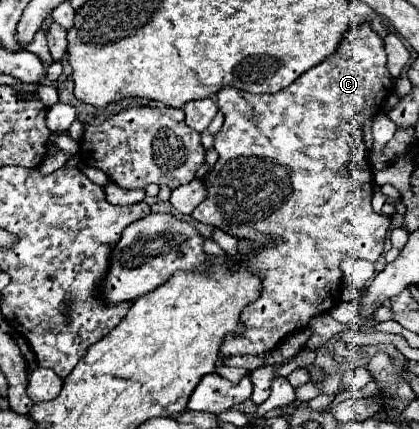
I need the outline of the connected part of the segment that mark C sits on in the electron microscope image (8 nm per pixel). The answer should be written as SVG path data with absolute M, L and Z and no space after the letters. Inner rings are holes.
M358 24L358 26L354 26L354 28L352 28L352 30L350 30L350 32L348 32L348 36L346 36L346 38L344 38L344 42L342 42L342 46L340 46L340 48L338 48L338 50L336 50L336 52L334 52L334 54L332 54L332 56L330 56L330 58L326 58L326 60L324 60L324 62L322 62L322 64L318 64L318 66L314 66L314 68L312 68L312 70L308 70L308 72L304 72L304 74L302 74L302 76L300 76L300 78L298 78L298 80L296 80L296 82L292 82L292 84L290 84L290 86L288 86L288 88L284 88L284 90L280 90L280 92L276 92L276 94L250 94L250 92L240 92L240 90L234 90L234 88L222 88L222 92L218 92L218 94L216 94L216 98L218 98L218 108L220 108L220 112L222 112L222 114L224 114L224 126L222 126L222 128L220 128L220 132L218 132L218 134L216 134L216 144L214 144L214 148L216 148L216 152L218 152L218 162L216 162L216 164L214 164L214 170L212 170L212 172L210 172L210 176L206 176L206 188L208 188L208 198L206 198L206 200L204 200L204 202L202 202L202 204L200 204L200 206L196 206L196 208L194 208L194 212L192 212L192 218L194 218L194 220L198 220L198 222L204 222L204 224L210 224L210 226L216 226L216 228L220 228L220 230L224 230L224 232L228 232L228 234L232 234L232 236L236 236L236 238L250 238L250 240L254 240L254 242L260 242L260 244L266 244L266 248L262 248L262 250L260 250L260 252L258 252L258 254L256 254L256 256L250 256L250 258L248 258L248 260L250 260L250 264L252 264L252 270L256 270L256 272L260 272L260 274L262 274L262 276L264 276L264 284L262 284L262 294L260 294L260 298L258 298L258 300L256 300L256 302L252 302L252 304L250 304L250 306L246 306L246 310L244 310L244 312L242 312L242 316L240 316L240 318L242 318L242 322L244 322L244 328L246 328L246 332L244 332L244 334L242 334L242 336L228 336L228 338L226 338L226 340L224 340L224 344L222 344L222 356L224 356L224 358L230 358L230 356L236 356L236 354L240 354L240 356L262 356L262 354L264 354L264 352L272 352L272 350L274 350L274 348L278 348L278 346L280 346L280 344L282 344L282 340L286 340L286 338L288 338L288 336L290 336L290 334L294 334L294 332L298 332L298 330L304 330L304 328L306 328L306 326L308 326L308 322L310 322L310 318L312 318L312 316L316 316L316 314L324 314L324 312L330 312L330 310L332 310L332 306L336 306L336 304L338 304L338 302L340 302L340 300L342 300L342 292L340 292L340 286L342 286L342 270L340 270L340 264L342 264L342 262L344 262L344 260L346 260L346 258L350 258L350 256L354 256L354 258L366 258L366 260L376 260L376 258L378 258L378 256L380 256L380 254L382 254L382 250L384 250L384 246L382 246L382 242L380 242L380 240L384 240L384 236L386 236L386 232L388 232L388 228L390 228L390 220L388 220L388 218L386 218L386 216L380 216L380 214L376 214L376 212L374 212L374 208L372 208L372 194L374 194L374 192L372 192L372 190L364 190L364 188L372 188L372 168L368 168L368 148L366 148L366 144L364 144L364 140L362 140L362 128L360 128L360 126L362 126L362 124L364 124L364 120L372 120L372 116L374 116L374 114L376 114L376 112L378 112L378 108L382 108L382 102L384 102L384 98L386 98L386 96L388 96L388 88L386 88L386 84L390 84L390 86L392 86L392 82L390 82L390 80L394 80L394 78L392 78L392 76L390 76L390 72L388 72L388 68L386 68L386 52L384 52L384 42L382 42L382 40L380 40L380 36L378 36L378 34L376 34L376 32L374 32L374 30L372 30L372 28L370 28L370 26L368 26L368 24ZM346 120L360 120L360 126L358 126L358 122L356 122L356 130L354 130L354 128L352 128L352 124L350 124L350 122L346 122ZM336 128L340 128L340 130L344 130L344 134L342 134L342 136L338 136L338 138L336 138L336 136L334 136L334 130L336 130Z

